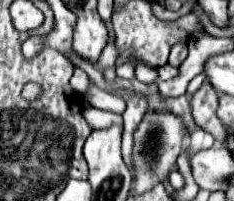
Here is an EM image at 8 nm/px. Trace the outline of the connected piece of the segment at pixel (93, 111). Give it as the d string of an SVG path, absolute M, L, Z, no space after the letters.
M87 104L82 109L82 115L92 129L103 129L113 124L123 125L121 115L100 110Z

